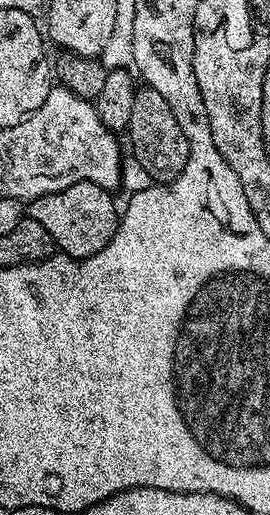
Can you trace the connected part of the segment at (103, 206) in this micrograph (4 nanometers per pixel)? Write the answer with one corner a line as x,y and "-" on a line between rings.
76,182
68,186
64,191
52,196
40,196
37,200
29,201
29,219
40,222
40,226
51,229
56,233
56,248
59,253
74,257
75,260
83,260
89,256
96,255
114,236
114,231
118,229
120,219
120,208
114,205
114,200
107,189
92,182

